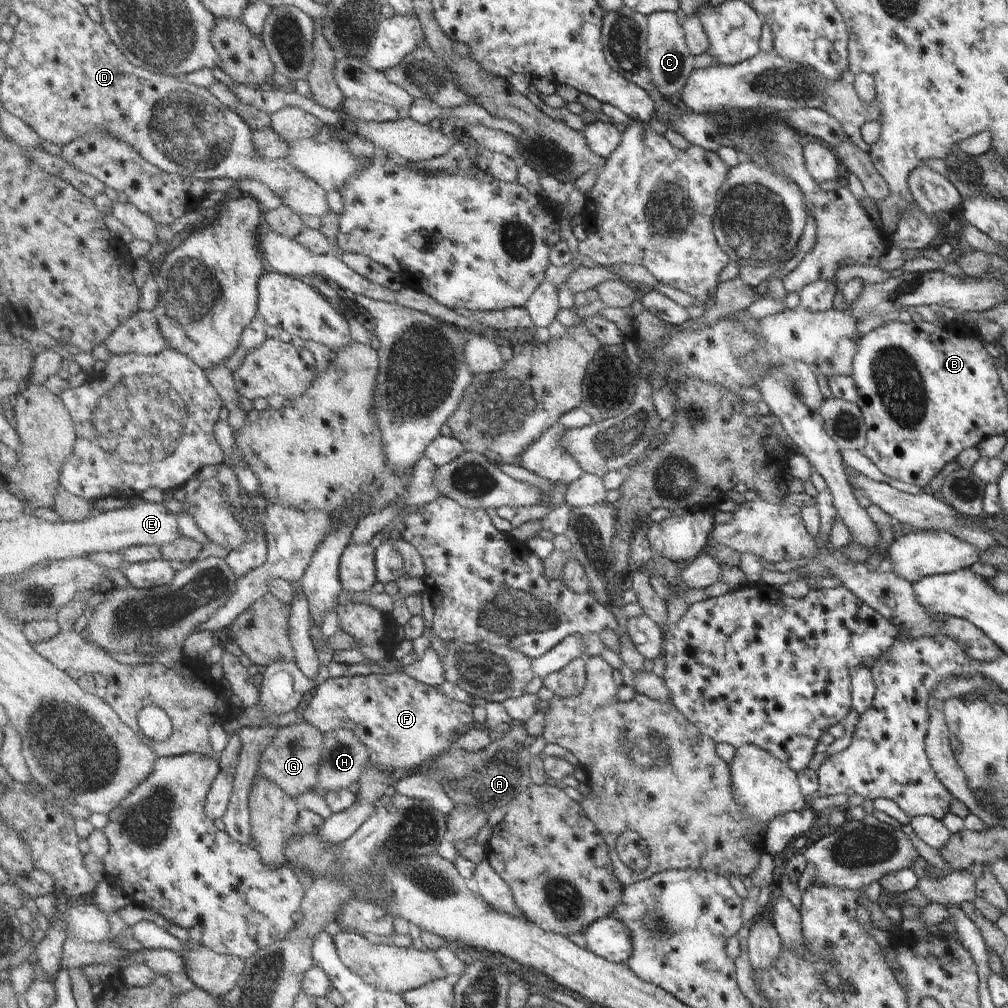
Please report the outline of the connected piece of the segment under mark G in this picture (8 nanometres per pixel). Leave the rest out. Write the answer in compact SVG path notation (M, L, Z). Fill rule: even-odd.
M306 719L287 727L279 727L273 744L263 752L257 776L273 781L289 797L294 799L301 794L313 791L318 784L318 769L322 758L325 733Z

